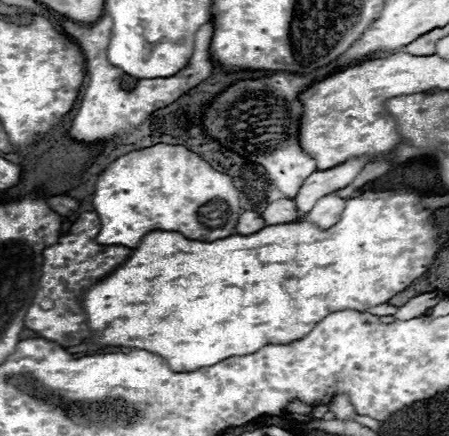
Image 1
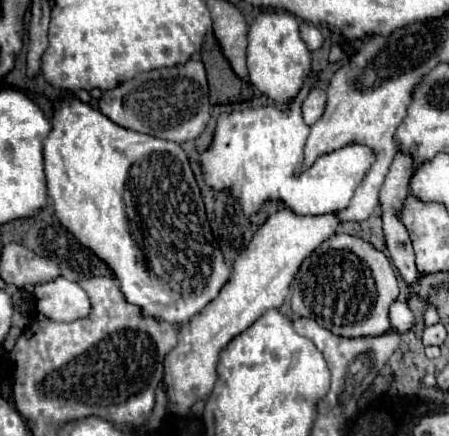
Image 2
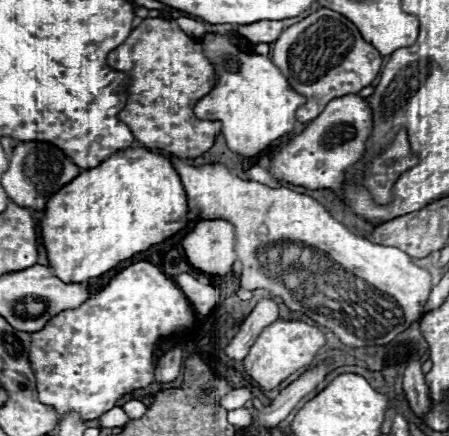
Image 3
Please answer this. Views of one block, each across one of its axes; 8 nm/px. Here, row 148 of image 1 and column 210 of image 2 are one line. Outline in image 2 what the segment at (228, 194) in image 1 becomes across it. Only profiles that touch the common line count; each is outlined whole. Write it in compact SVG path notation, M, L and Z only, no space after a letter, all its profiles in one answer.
M313 75L305 81L299 94L286 108L254 106L218 116L212 142L198 158L202 178L206 186L234 196L246 216L256 214L264 202L284 204L300 216L342 212L348 208L354 190L374 164L376 154L372 148L348 144L322 154L310 168L296 174L296 168L304 162L304 144L310 134L310 126L302 120L301 107L316 79L317 75Z

